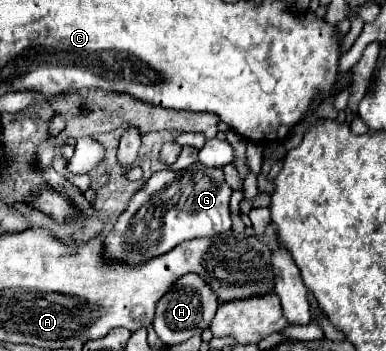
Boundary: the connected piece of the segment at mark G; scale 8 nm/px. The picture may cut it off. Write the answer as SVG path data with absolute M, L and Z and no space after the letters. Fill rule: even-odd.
M193 163L183 171L155 171L143 187L131 195L127 209L119 215L113 231L107 235L105 255L127 263L143 263L171 251L183 241L227 233L231 229L229 197L231 187L225 183L221 169Z

